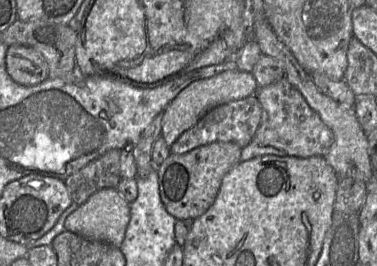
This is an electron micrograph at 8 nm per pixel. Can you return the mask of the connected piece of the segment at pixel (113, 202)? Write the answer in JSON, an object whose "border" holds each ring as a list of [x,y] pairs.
{"border":[[[116,188],[92,194],[65,220],[65,230],[120,247],[131,217],[130,203]]]}

